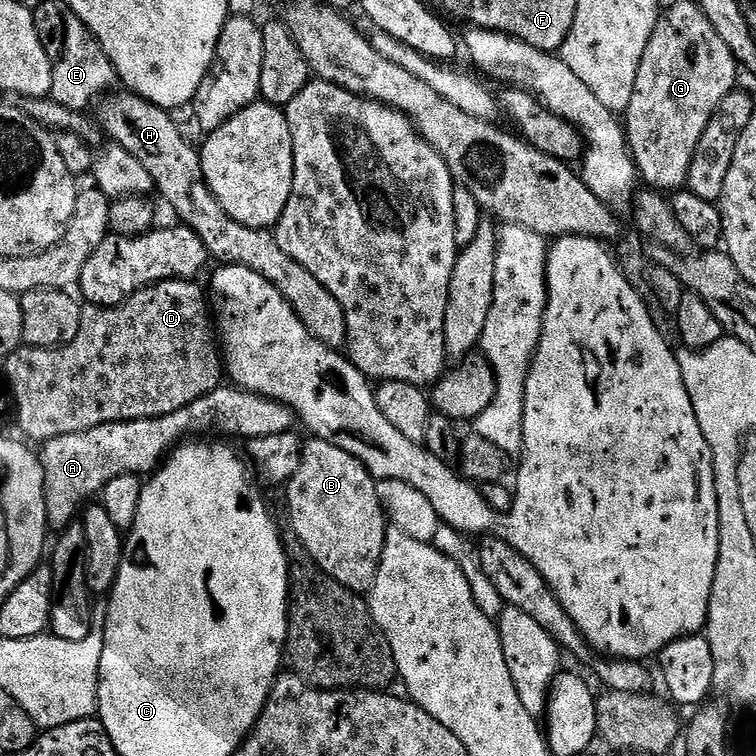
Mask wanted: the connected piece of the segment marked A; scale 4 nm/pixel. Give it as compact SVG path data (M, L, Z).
M221 386L190 402L190 406L174 410L174 414L145 420L123 420L94 426L78 434L62 434L47 441L41 447L44 449L39 449L38 452L44 471L44 494L49 525L57 530L67 528L77 519L81 509L93 498L99 497L114 478L143 477L144 472L155 473L173 449L189 438L203 437L200 435L211 428L216 432L225 432L228 436L241 436L241 441L247 442L254 438L266 438L273 434L293 431L297 420L292 408L282 402L245 388Z

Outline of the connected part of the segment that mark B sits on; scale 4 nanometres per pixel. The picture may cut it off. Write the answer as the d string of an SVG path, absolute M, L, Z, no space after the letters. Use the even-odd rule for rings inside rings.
M312 438L304 445L304 453L298 462L294 478L286 485L288 491L288 512L292 515L292 528L295 539L300 541L308 554L308 559L316 563L323 572L343 588L357 594L367 593L378 574L382 562L382 550L390 524L385 517L384 508L380 505L377 481L346 450L334 446L329 440Z

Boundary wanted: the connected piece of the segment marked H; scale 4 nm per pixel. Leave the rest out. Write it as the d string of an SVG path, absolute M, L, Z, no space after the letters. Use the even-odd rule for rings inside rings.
M116 90L99 101L100 116L98 123L103 135L113 144L121 144L146 170L150 170L150 178L154 182L155 191L176 211L181 225L198 234L206 246L209 257L221 265L237 264L254 270L254 274L262 274L290 302L294 314L310 330L314 338L318 338L328 348L343 349L348 343L348 327L346 314L342 306L338 306L338 298L306 270L282 246L278 246L275 235L271 231L259 228L247 228L242 222L234 222L226 210L214 198L210 186L202 174L202 162L197 145L191 144L180 133L180 128L171 120L169 113L148 100L143 100L135 92Z

